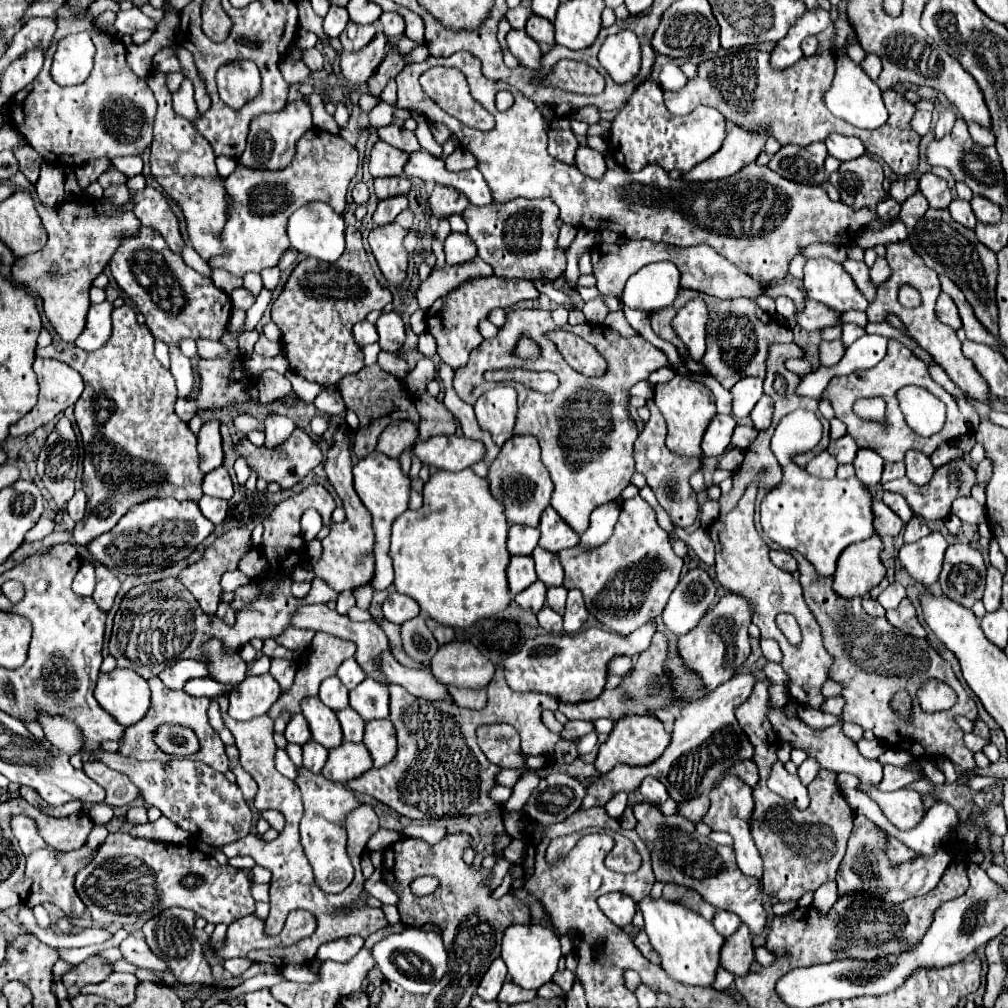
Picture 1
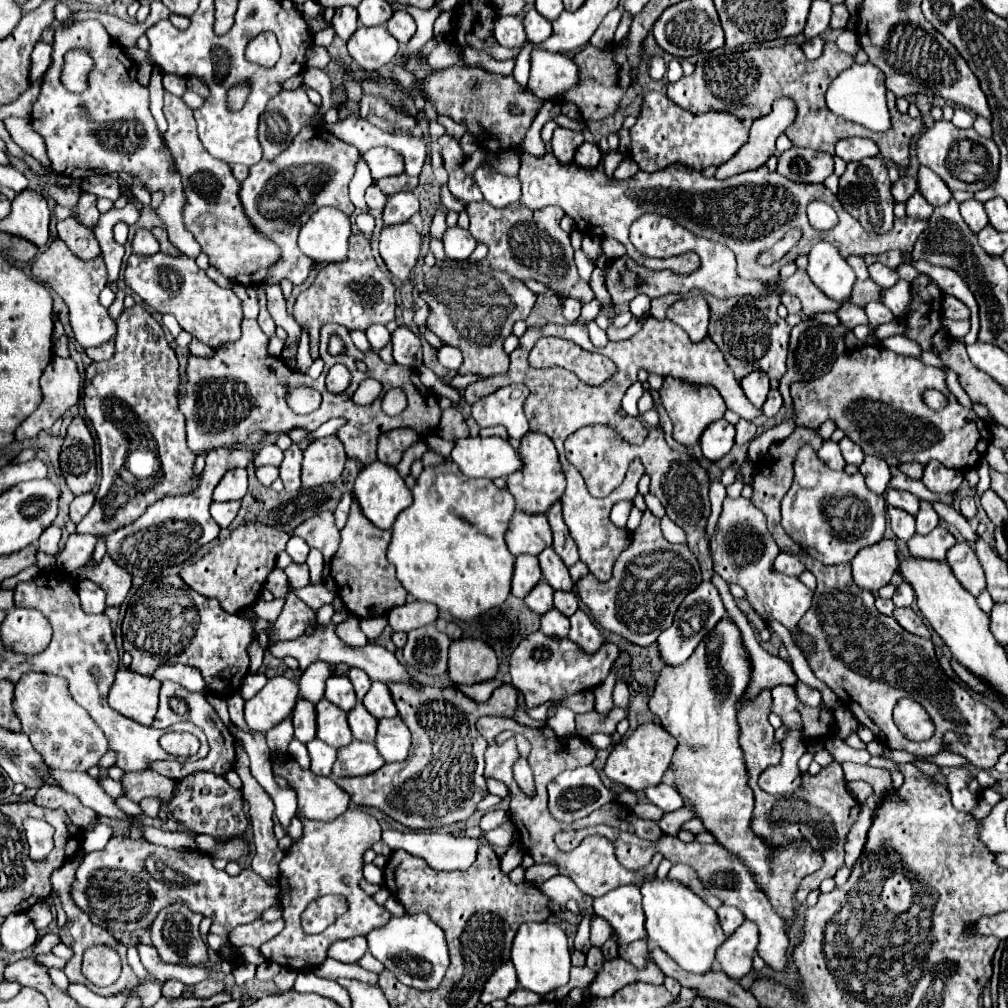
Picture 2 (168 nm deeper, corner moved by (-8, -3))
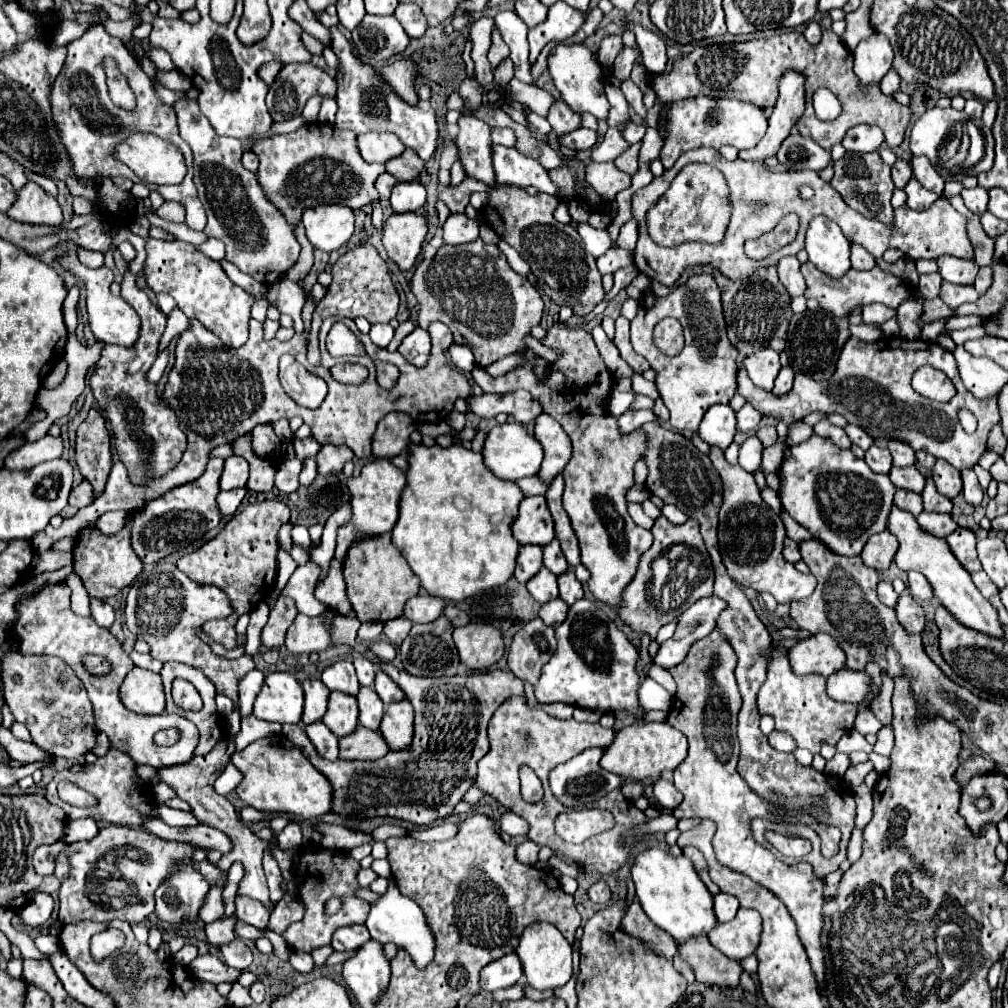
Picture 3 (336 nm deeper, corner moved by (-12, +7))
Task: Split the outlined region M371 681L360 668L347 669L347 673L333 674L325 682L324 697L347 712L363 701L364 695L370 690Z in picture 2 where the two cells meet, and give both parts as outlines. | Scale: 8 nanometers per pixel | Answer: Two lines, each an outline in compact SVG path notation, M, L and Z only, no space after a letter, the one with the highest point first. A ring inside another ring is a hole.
M360 668L347 669L347 676L356 693L357 701L363 701L364 695L370 690L371 681L364 670Z
M335 673L328 677L328 680L325 682L324 697L347 713L357 704L356 693L353 691L347 673Z

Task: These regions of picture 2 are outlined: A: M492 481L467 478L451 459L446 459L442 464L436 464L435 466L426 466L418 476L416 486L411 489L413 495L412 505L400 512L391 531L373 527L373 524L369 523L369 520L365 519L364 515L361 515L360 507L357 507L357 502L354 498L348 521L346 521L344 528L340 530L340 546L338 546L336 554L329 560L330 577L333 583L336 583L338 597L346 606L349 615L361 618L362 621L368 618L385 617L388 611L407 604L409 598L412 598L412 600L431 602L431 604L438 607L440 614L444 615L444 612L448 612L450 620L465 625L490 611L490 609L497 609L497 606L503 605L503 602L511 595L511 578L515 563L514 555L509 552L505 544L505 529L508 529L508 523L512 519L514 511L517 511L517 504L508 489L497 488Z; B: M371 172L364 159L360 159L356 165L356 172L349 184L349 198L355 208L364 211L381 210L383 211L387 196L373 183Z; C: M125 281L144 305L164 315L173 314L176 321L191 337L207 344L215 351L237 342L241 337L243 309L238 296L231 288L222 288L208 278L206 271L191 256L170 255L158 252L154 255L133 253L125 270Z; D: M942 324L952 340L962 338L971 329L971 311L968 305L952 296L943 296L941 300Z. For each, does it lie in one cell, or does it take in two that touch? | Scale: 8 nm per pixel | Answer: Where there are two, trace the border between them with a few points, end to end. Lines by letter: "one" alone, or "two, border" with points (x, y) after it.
A: two, border (391, 531), (390, 541), (386, 550), (386, 559), (394, 569), (398, 583), (410, 597)
B: two, border (373, 183), (364, 193), (364, 201), (369, 208)
C: one
D: two, border (942, 317), (956, 319), (970, 319)

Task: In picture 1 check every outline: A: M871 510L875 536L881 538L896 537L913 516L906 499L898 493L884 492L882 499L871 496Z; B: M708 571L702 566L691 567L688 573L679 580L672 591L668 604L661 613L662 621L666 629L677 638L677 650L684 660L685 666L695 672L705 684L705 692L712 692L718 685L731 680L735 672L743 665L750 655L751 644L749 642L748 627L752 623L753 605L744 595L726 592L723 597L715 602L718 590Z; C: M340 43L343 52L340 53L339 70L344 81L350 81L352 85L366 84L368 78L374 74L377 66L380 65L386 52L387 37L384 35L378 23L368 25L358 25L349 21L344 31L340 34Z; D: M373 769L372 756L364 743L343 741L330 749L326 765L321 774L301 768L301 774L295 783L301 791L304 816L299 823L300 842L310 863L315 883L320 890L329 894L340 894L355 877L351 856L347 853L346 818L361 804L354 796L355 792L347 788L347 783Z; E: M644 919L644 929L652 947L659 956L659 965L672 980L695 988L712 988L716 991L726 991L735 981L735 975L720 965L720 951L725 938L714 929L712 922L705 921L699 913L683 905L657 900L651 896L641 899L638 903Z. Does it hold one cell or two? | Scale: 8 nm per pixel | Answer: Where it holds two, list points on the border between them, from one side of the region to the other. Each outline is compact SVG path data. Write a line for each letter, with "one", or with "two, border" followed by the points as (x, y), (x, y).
A: two, border (880, 500), (893, 512), (905, 523)
B: two, border (714, 603), (689, 631), (676, 637)
C: two, border (379, 29), (358, 50), (343, 52)
D: two, border (320, 774), (329, 780), (346, 785)
E: two, border (720, 965), (715, 971), (711, 987)

